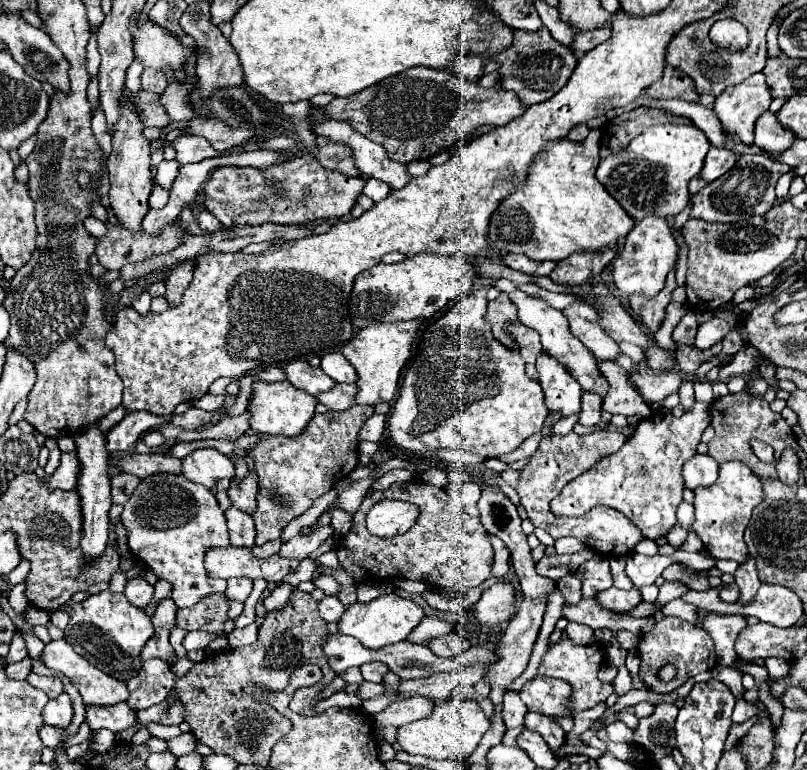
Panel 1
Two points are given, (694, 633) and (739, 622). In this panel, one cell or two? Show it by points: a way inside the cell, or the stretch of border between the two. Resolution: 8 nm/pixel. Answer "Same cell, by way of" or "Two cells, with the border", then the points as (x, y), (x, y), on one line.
Two cells, with the border (707, 614), (706, 619), (703, 621), (704, 630), (708, 631), (708, 634), (710, 634), (712, 640), (714, 641), (719, 666)

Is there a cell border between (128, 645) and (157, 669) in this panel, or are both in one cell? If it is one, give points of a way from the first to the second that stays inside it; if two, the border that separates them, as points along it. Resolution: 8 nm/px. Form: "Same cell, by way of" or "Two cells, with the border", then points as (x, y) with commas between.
Two cells, with the border (126, 683), (128, 680), (130, 680), (130, 678), (133, 678), (138, 673), (138, 670), (140, 670), (141, 665), (143, 664), (143, 661)

